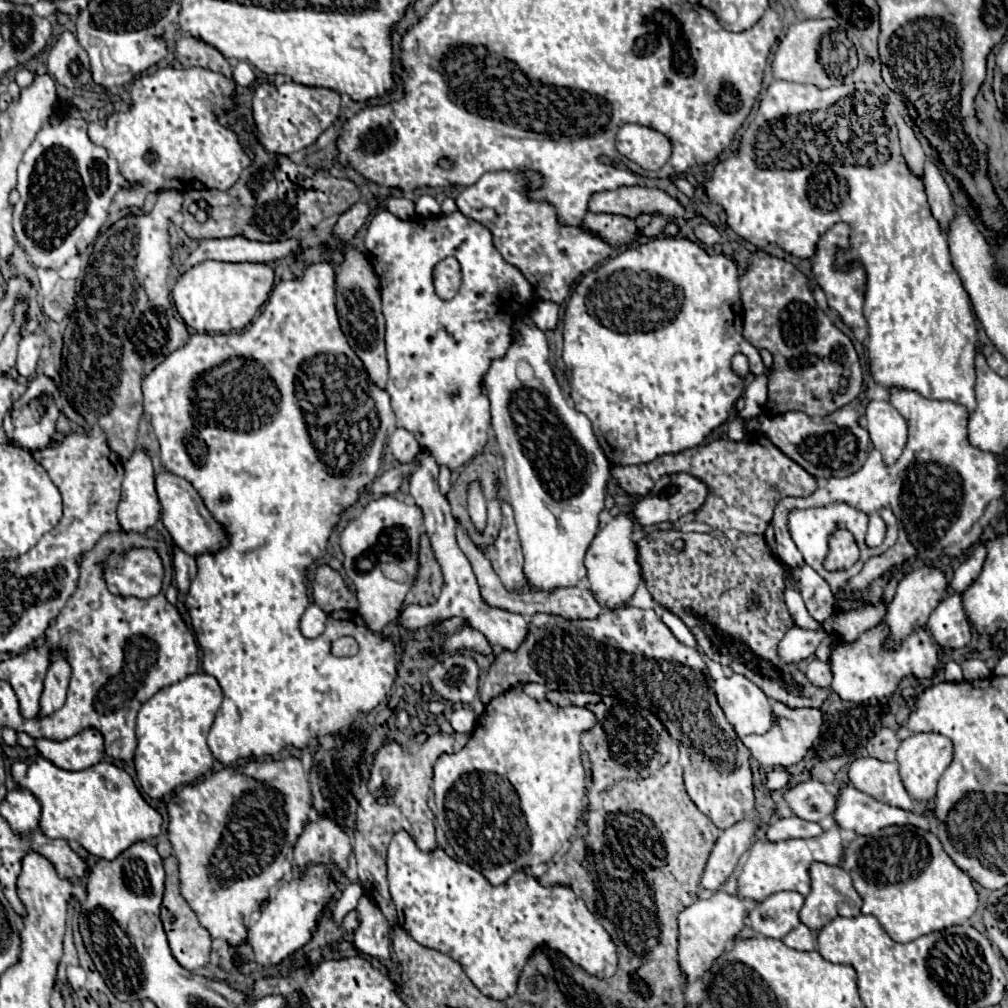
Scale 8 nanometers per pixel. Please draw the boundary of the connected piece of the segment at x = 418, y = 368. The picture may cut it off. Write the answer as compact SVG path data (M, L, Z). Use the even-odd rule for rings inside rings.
M382 210L370 220L364 244L382 288L386 356L390 366L386 392L392 398L396 426L412 432L420 446L426 448L438 464L456 470L470 462L486 446L490 402L482 392L482 378L492 360L504 358L508 352L508 346L512 344L510 332L514 320L528 314L534 302L534 290L520 270L500 256L492 244L490 230L462 212L454 212L450 216L438 214L432 218L416 216L410 220L400 220ZM448 256L454 256L460 262L462 284L452 300L442 300L434 290L434 268Z

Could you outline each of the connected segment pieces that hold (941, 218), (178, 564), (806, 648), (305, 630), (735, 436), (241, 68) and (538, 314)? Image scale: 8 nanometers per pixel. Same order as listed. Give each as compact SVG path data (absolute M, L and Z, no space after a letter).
M926 158L924 162L924 186L928 194L928 202L932 206L934 218L940 222L942 230L948 226L948 218L954 214L954 204L952 204L952 194L948 188L948 182L944 180L944 174L940 166L932 158Z
M174 546L174 572L176 572L178 590L186 594L192 578L196 576L196 560L194 560L194 556L186 554L178 546Z
M792 626L786 636L780 640L778 650L784 662L800 662L806 660L810 656L814 656L816 648L820 646L820 642L826 638L826 630L818 628L818 630L806 630L800 626Z
M310 604L308 610L304 612L302 616L302 622L300 622L300 632L306 636L306 638L318 638L322 632L324 632L324 624L326 624L326 614L320 606L316 604Z
M732 420L728 426L728 438L734 442L740 442L744 438L744 422L742 420Z
M238 62L238 66L234 68L234 80L236 80L236 84L240 84L240 86L250 86L252 82L254 82L254 72L252 72L252 68L250 68L250 64L248 62Z
M537 302L531 311L531 318L540 330L556 330L558 324L558 306L554 302Z

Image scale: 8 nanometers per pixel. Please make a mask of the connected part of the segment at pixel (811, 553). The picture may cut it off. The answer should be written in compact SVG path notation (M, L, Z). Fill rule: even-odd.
M832 502L832 504L820 506L820 508L792 510L792 512L788 514L788 530L790 530L790 536L792 536L794 544L798 546L804 562L806 562L808 566L812 566L812 568L830 584L830 590L832 590L834 602L836 602L836 610L840 610L840 612L858 610L858 608L862 608L864 604L870 604L868 600L856 600L854 596L842 598L842 592L848 588L848 580L862 570L862 566L864 566L864 562L866 562L868 558L884 554L884 552L896 542L896 538L898 538L898 520L896 520L896 516L892 514L892 510L890 510L890 508L882 508L882 510L880 510L880 516L882 516L882 520L884 520L886 526L888 526L888 534L886 534L886 540L882 542L882 546L870 548L870 546L866 546L866 542L864 542L866 528L868 528L868 514L864 514L864 512L848 506L848 504L844 504L844 502ZM836 528L846 528L848 532L852 532L852 534L854 534L854 540L856 540L856 544L858 544L858 548L860 548L860 560L858 560L850 570L826 570L826 568L824 568L824 560L826 560L826 554L828 554L828 540L830 540L830 536L834 534Z

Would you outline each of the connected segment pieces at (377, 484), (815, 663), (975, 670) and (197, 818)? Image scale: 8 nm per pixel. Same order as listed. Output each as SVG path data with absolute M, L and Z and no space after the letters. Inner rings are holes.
M406 462L406 464L398 464L392 470L386 470L380 478L374 480L372 484L372 492L374 494L394 494L398 492L398 488L404 484L404 480L408 480L418 468L418 462Z
M818 658L810 660L806 676L811 682L824 682L824 686L830 686L830 680L832 680L832 674L830 674L830 670L828 670L828 664L820 662Z
M966 660L966 662L962 662L962 670L964 670L964 680L968 680L968 682L990 676L990 670L982 660Z
M298 758L228 766L198 784L182 786L172 796L168 802L168 840L180 862L180 892L212 938L226 938L230 944L240 944L246 938L250 914L266 902L270 890L292 870L292 850L306 820L308 778Z

